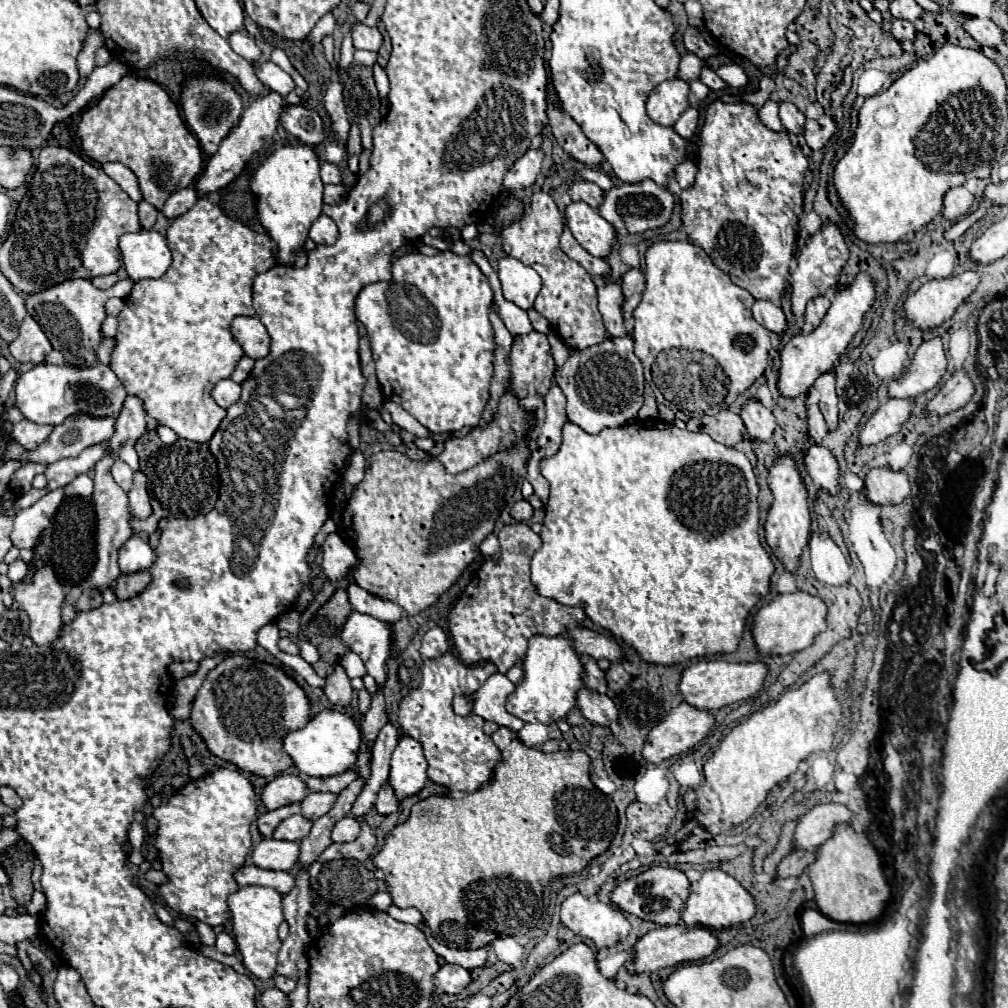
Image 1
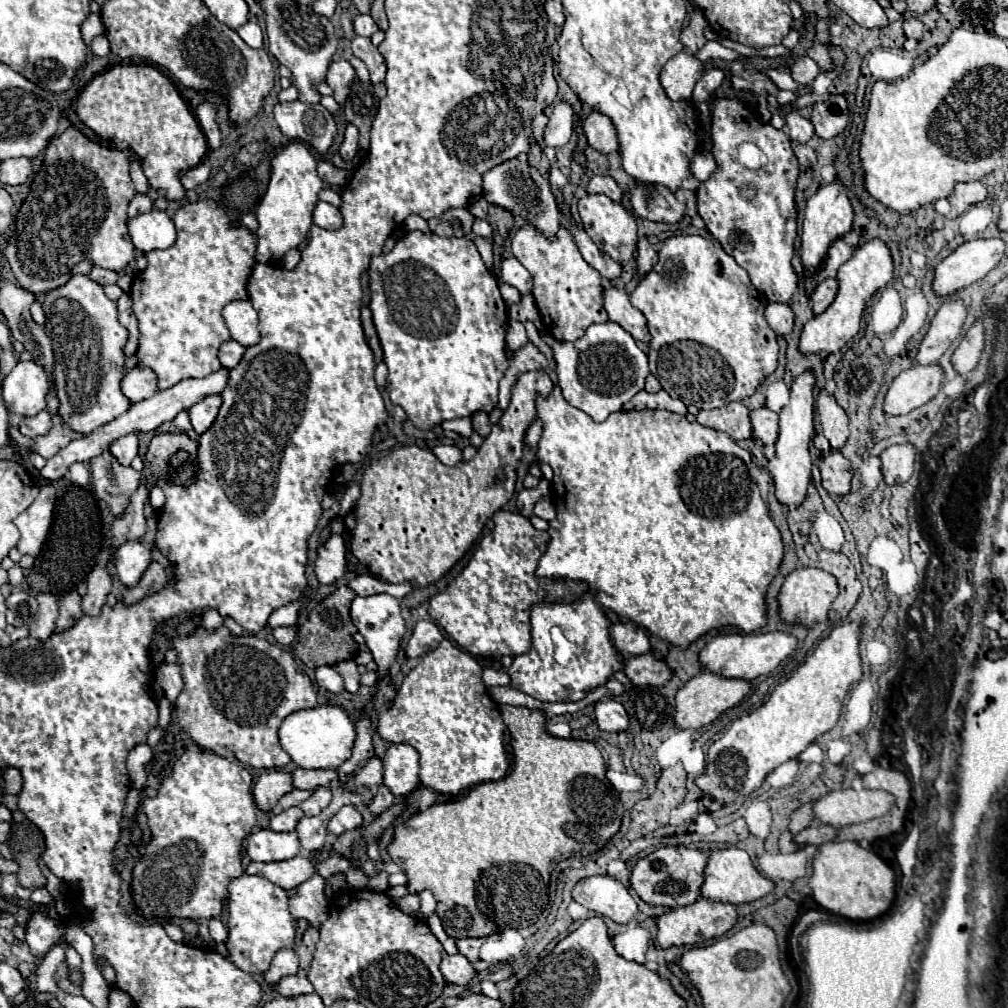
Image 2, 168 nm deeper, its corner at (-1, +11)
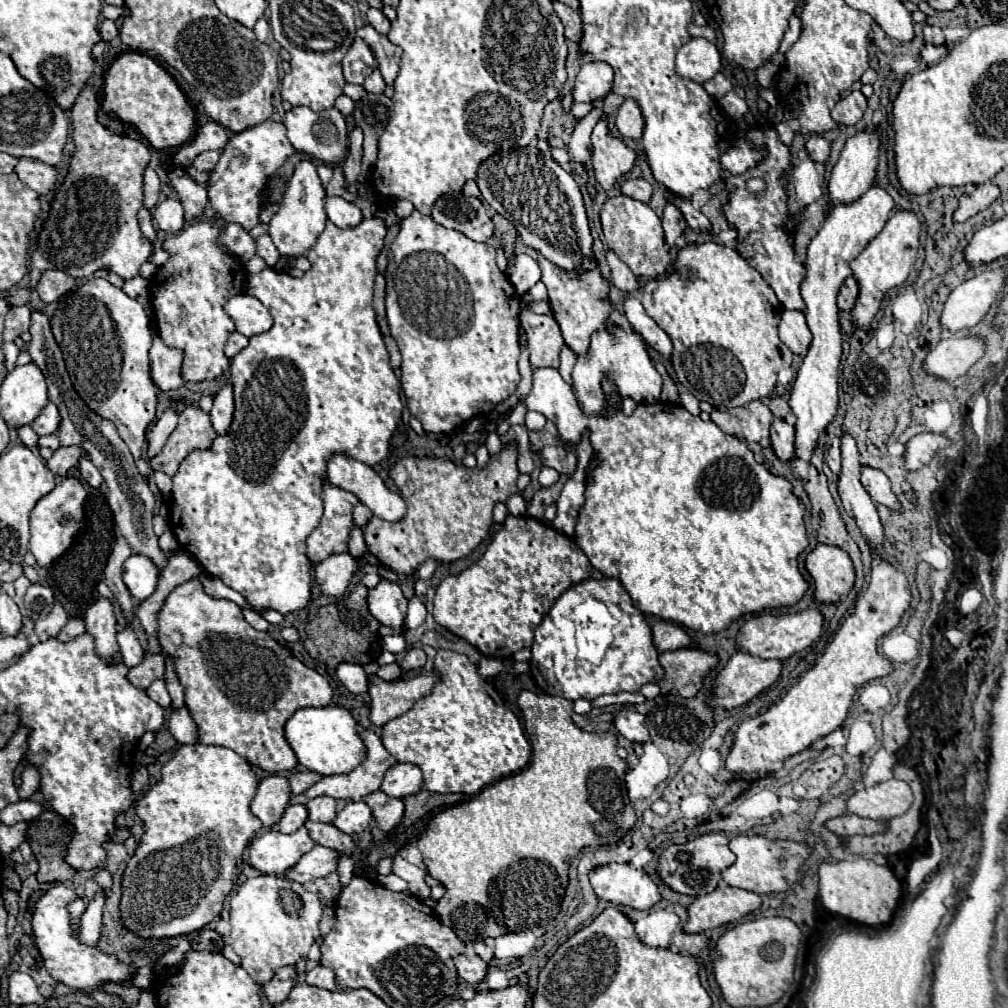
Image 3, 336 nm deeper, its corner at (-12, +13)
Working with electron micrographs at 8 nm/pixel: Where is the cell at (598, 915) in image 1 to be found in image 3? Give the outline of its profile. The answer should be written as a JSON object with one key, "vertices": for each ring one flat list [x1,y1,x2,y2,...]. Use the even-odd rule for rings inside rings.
{"vertices":[[610,863,610,865,594,869,590,873,590,885,598,899,614,903,614,905,624,905,624,907,632,907,632,909,652,909,660,901,660,893,656,889,656,885,650,881,650,877,646,875,646,871,634,869,628,863,622,863,622,865]]}

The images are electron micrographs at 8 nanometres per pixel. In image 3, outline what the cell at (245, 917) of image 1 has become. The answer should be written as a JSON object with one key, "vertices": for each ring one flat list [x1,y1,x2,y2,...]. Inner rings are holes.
{"vertices":[[258,875,252,879,246,879,238,891,230,899,230,925,232,935,230,943,236,955,240,957,240,965,248,971,248,975,256,983,266,983,278,967,294,965,300,957,306,957,310,951,310,945,318,939,318,921,322,915,322,903,316,893,306,891,300,883,280,879,276,875]]}

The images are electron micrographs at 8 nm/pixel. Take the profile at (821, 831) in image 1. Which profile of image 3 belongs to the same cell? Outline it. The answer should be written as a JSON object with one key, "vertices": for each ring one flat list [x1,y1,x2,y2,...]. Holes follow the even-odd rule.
{"vertices":[[890,779,868,789,856,791,848,799,848,813,858,817,870,817,874,821,888,821,892,817,904,815,912,805,912,791,908,783,900,779]]}

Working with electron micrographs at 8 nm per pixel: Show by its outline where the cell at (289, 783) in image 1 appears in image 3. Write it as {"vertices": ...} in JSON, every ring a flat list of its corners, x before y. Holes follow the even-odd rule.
{"vertices":[[268,775,258,785,256,797,250,805,252,813,264,823,264,827,272,827,280,821,290,801,290,781,284,775]]}

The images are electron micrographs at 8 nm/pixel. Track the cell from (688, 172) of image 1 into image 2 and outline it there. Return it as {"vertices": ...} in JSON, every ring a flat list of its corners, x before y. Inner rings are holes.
{"vertices":[[705,151,705,153,697,153,691,161,691,171,693,171,693,177,699,179,699,181,707,181,707,177,717,169,717,163,715,163,715,157,711,151]]}

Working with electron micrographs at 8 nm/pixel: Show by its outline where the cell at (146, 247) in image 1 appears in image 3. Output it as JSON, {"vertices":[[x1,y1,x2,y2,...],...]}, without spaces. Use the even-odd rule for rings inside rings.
{"vertices":[[166,199,154,207,154,223,160,231,178,233,184,227,184,207,178,199]]}

